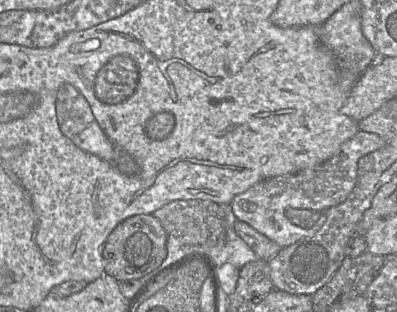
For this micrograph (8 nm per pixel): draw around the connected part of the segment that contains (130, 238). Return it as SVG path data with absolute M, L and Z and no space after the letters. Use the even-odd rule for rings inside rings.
M139 214L125 219L114 228L103 246L104 273L118 282L143 278L165 260L167 238L166 231L152 214Z

